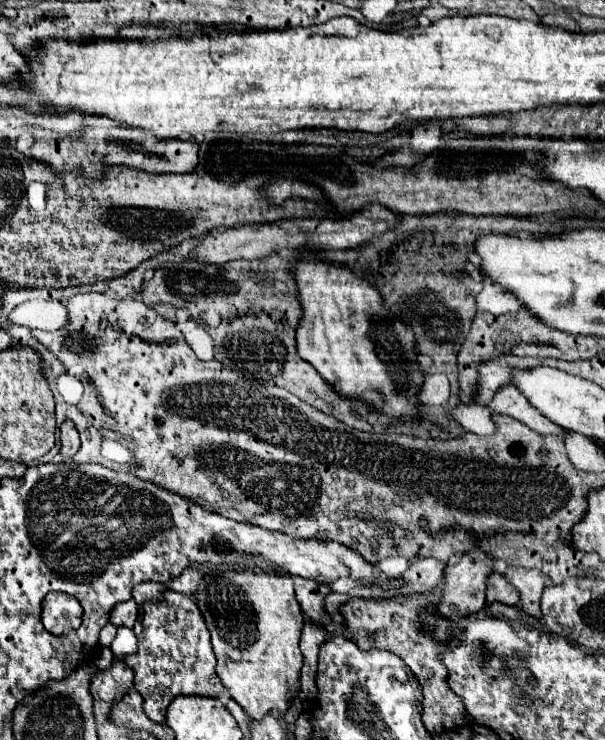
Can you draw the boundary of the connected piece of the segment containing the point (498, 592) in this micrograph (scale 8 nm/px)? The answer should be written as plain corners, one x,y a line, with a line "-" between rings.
493,573
489,579
487,579
487,605
491,603
505,603
505,605
517,605
519,597
517,597
517,591
505,581
503,575
499,573

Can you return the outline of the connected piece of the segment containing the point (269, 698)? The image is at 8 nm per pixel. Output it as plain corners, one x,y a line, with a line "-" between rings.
217,569
215,573
209,573
207,579
209,581
201,581
195,599
211,633
211,643
217,657
217,675
249,719
253,717
259,721
265,715
273,715
277,719
283,717
299,693
299,673
303,667
303,653
299,649
303,613
293,593
293,581
277,577
275,573
263,573
259,569

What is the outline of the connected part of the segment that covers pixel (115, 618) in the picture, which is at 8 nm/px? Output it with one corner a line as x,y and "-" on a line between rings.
133,599
125,601
125,603
117,603
117,607
113,607
113,611
109,613
109,623
113,623
115,627
133,627
137,619
137,603

